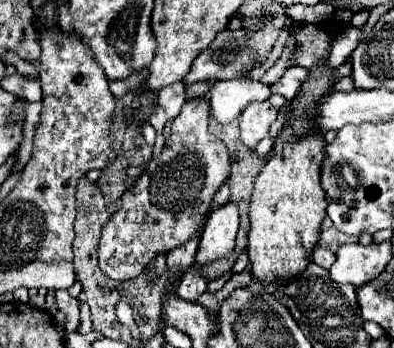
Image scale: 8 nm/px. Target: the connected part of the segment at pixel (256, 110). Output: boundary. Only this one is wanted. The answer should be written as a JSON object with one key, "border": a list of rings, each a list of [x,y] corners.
{"border":[[[250,102],[240,118],[240,138],[246,146],[256,146],[276,120],[278,110],[270,102]]]}

